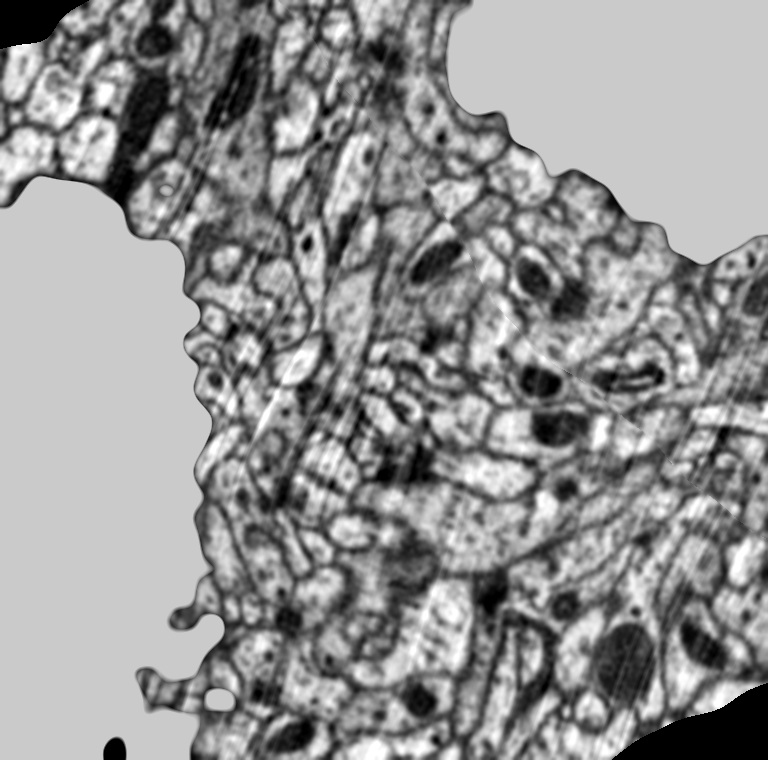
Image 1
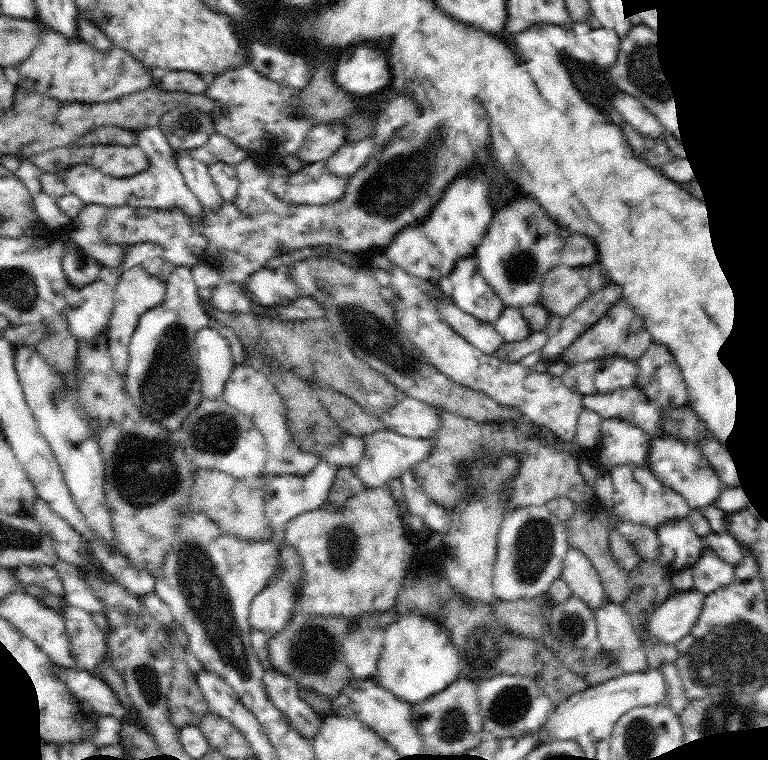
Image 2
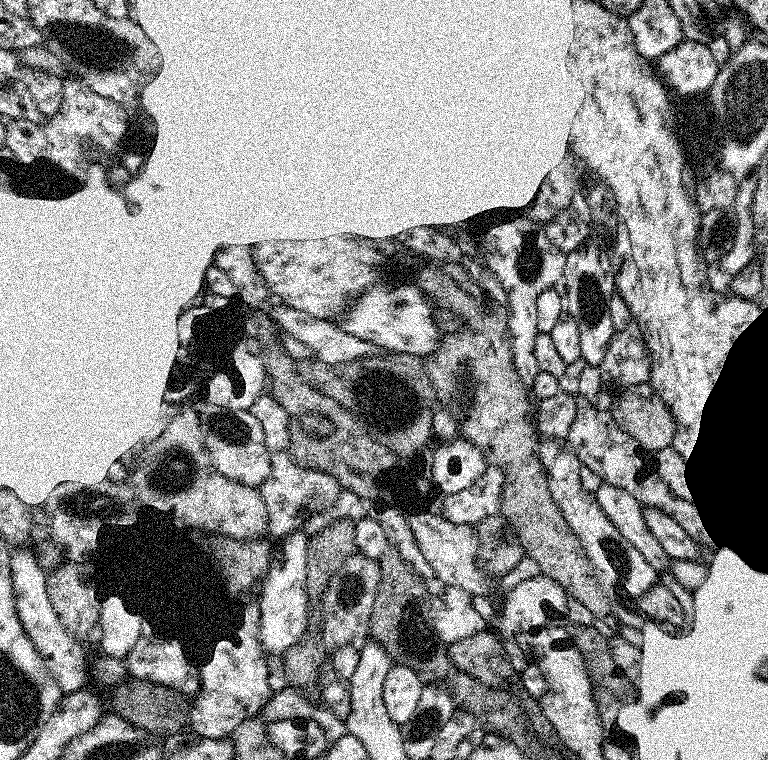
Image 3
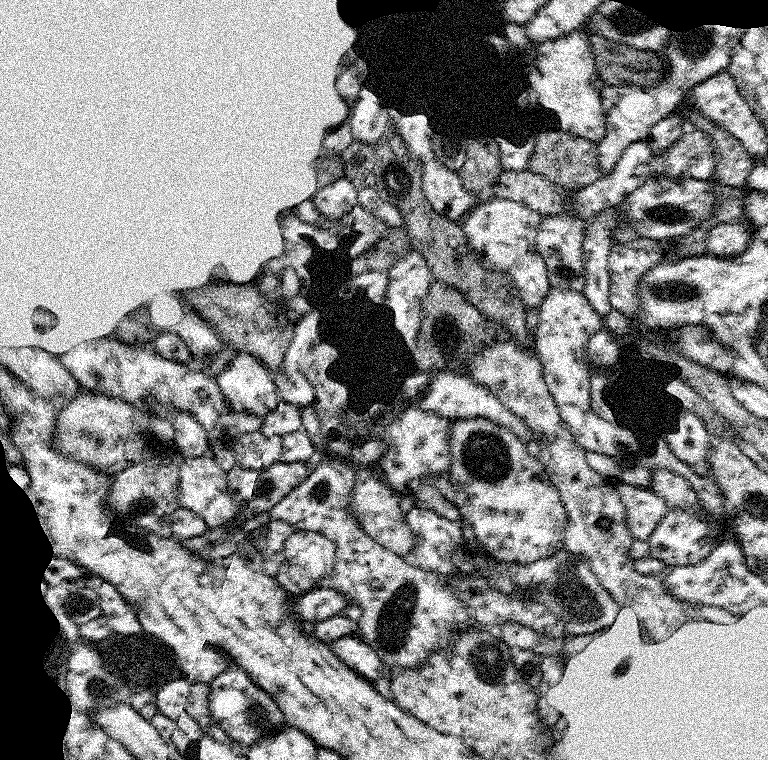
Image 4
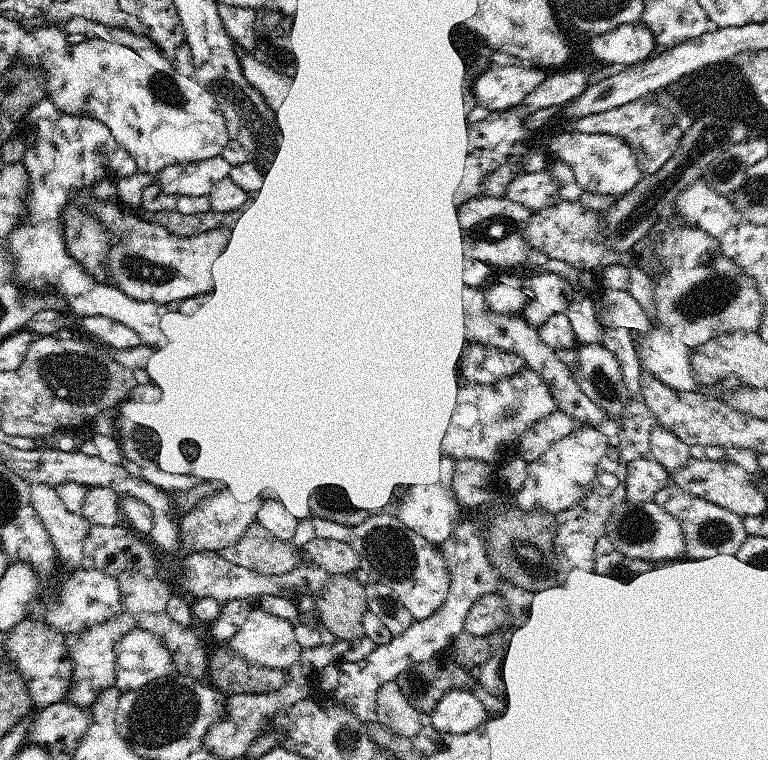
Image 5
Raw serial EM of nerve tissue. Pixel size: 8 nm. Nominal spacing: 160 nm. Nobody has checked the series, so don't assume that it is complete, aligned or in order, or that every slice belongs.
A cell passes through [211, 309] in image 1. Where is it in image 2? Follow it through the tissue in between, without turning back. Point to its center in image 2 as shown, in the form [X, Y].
[322, 141]

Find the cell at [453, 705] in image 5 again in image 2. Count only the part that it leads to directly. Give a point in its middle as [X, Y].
[418, 663]

